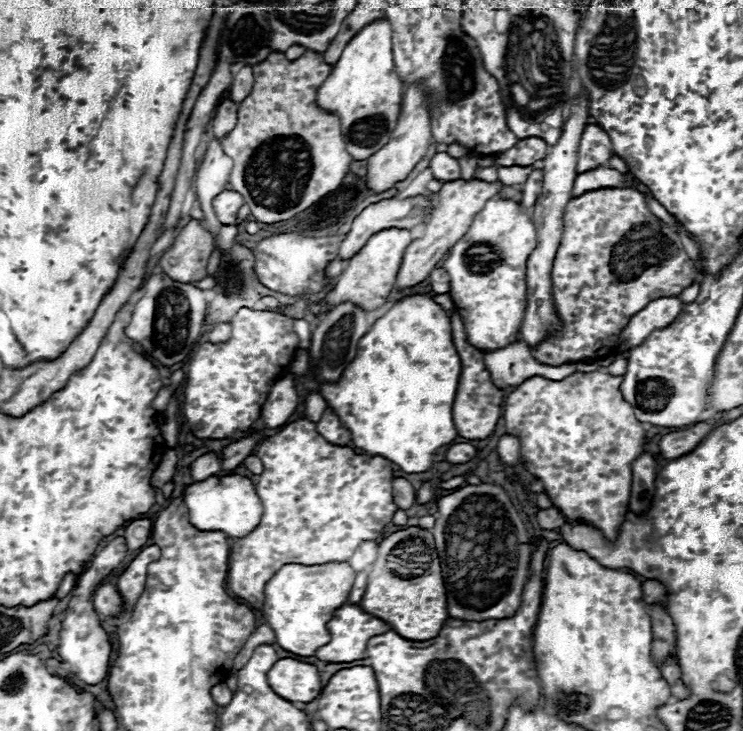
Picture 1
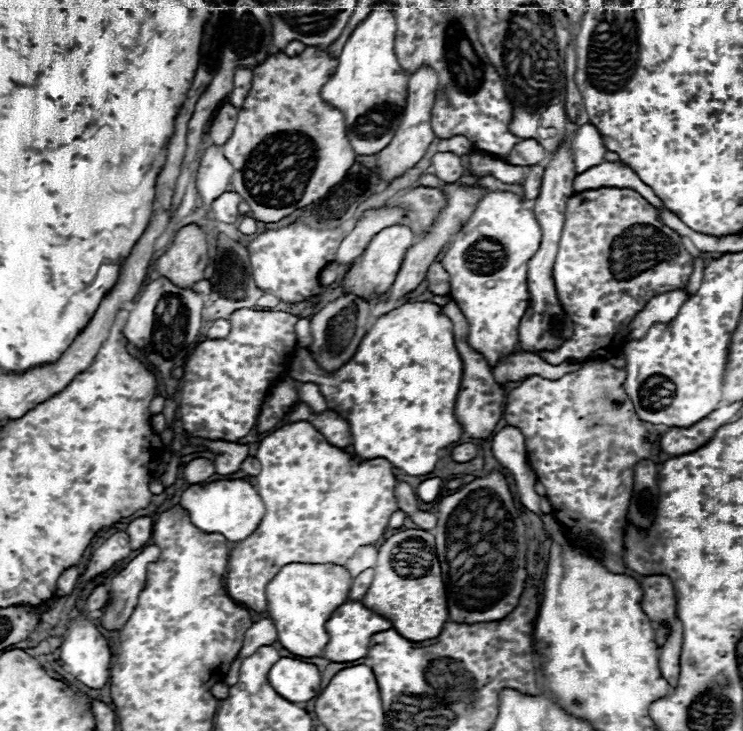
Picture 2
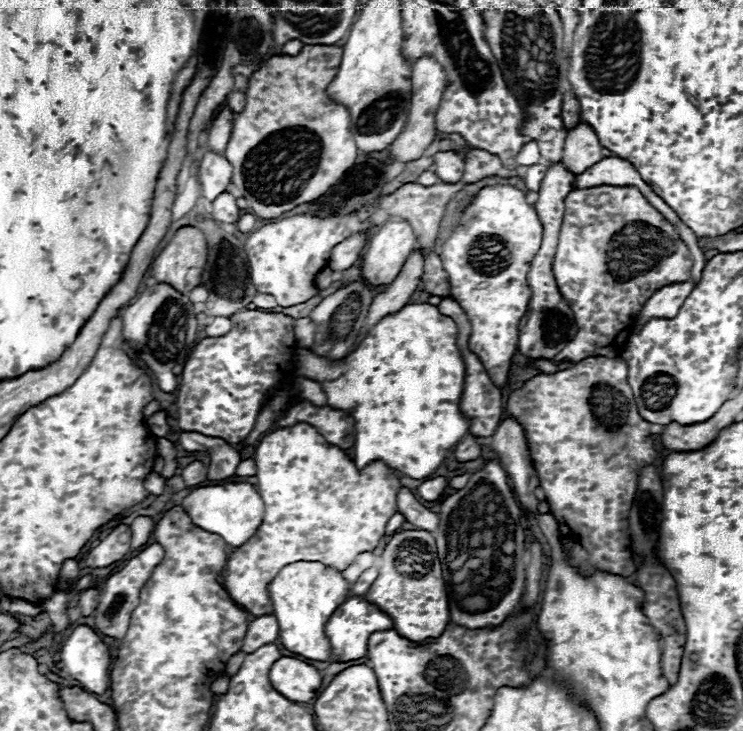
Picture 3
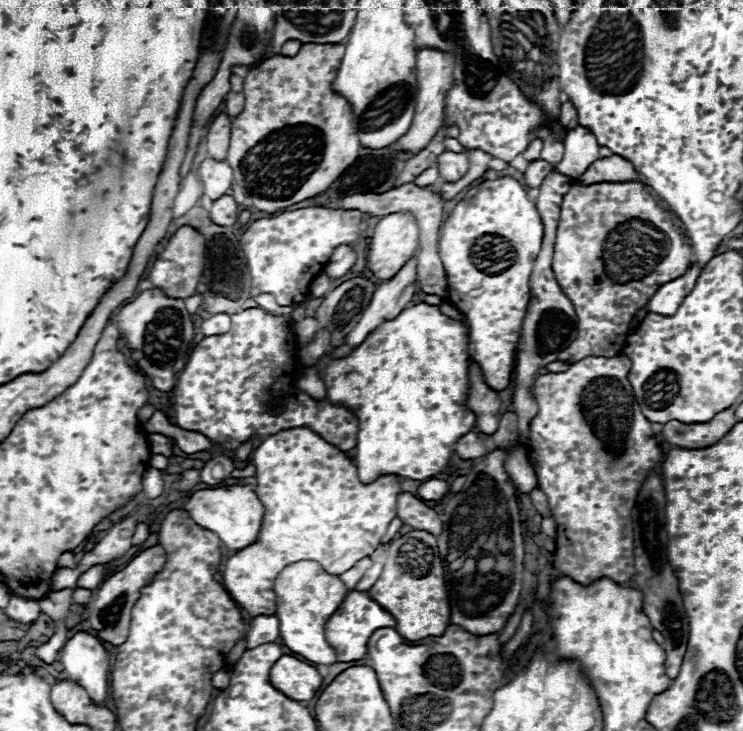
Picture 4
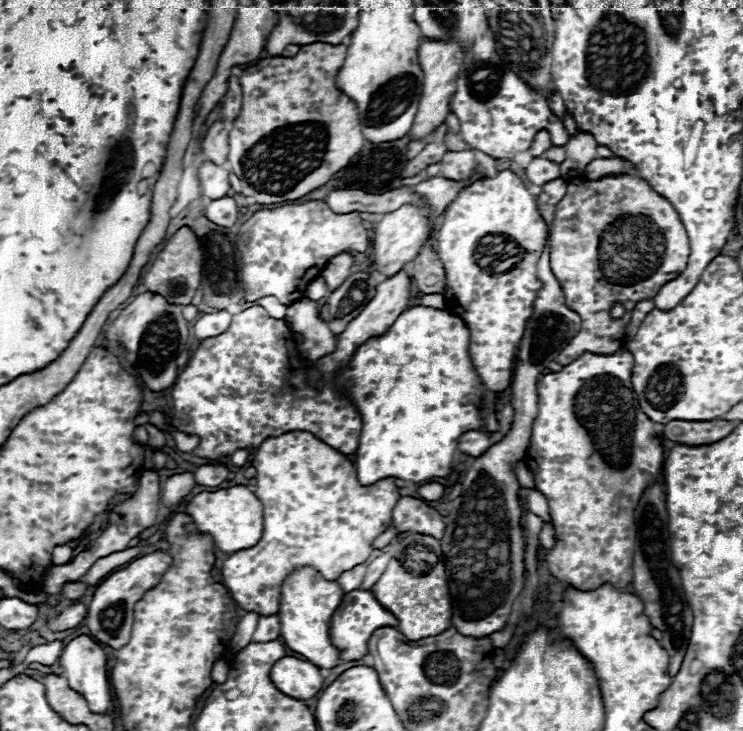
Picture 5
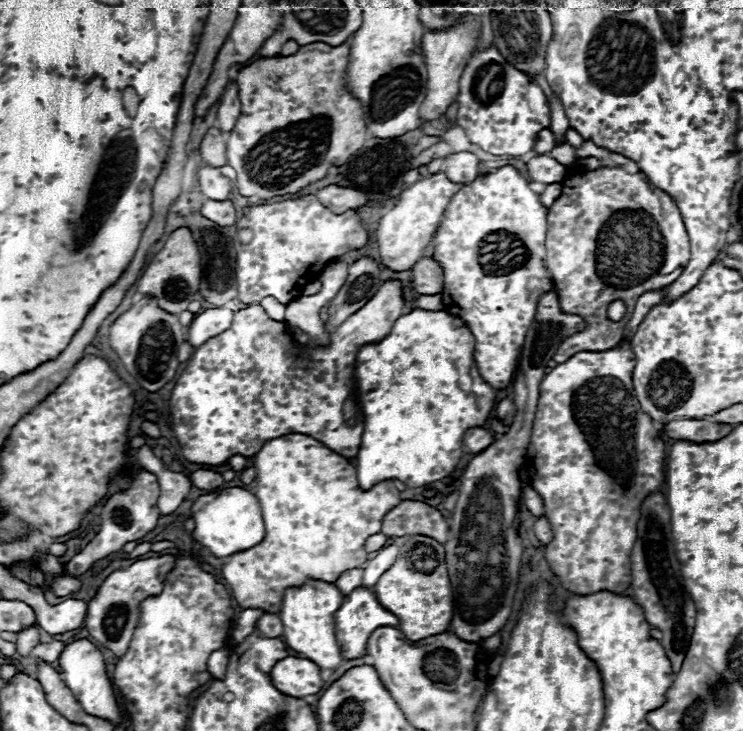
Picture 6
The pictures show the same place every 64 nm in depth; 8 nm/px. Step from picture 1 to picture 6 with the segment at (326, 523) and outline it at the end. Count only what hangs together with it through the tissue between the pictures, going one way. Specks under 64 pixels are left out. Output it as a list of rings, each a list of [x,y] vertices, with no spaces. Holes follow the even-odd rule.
[[[286,434],[268,440],[262,446],[262,452],[254,456],[254,468],[256,498],[262,506],[266,536],[262,544],[256,544],[246,552],[236,552],[222,568],[224,580],[228,582],[236,602],[242,608],[262,608],[266,612],[278,612],[286,588],[302,586],[306,580],[336,582],[342,572],[362,566],[368,558],[362,548],[366,538],[378,534],[384,514],[400,504],[400,492],[396,490],[392,480],[384,480],[370,492],[362,492],[358,488],[356,468],[348,462],[348,458],[332,452],[322,442],[306,434]]]

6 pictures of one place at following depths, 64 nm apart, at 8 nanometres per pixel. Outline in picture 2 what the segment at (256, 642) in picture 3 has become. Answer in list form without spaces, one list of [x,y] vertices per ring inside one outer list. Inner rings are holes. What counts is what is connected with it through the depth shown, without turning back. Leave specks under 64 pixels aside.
[[[262,618],[258,622],[254,622],[248,630],[246,630],[246,636],[244,636],[244,644],[242,644],[242,650],[238,656],[246,658],[250,654],[254,654],[260,646],[270,646],[278,640],[278,632],[276,632],[276,626],[270,618]]]

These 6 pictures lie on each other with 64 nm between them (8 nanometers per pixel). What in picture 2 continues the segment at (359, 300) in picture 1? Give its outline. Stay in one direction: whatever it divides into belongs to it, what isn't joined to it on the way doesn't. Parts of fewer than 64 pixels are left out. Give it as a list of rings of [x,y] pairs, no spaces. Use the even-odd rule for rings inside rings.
[[[394,224],[394,226],[380,230],[370,240],[370,244],[362,252],[362,256],[352,264],[350,272],[346,274],[344,292],[358,292],[358,296],[366,296],[370,302],[376,302],[378,296],[384,294],[390,288],[390,284],[394,282],[408,248],[414,244],[414,236],[410,236],[410,234],[412,234],[410,228],[404,224]]]

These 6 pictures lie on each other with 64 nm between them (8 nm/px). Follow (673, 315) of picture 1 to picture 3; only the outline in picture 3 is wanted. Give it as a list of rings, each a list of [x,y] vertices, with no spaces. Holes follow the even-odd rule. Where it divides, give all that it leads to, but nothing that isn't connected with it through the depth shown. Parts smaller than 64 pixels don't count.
[[[676,282],[654,292],[654,296],[650,296],[650,300],[640,310],[636,318],[636,328],[642,328],[642,324],[646,324],[650,318],[674,318],[692,288],[692,282]]]

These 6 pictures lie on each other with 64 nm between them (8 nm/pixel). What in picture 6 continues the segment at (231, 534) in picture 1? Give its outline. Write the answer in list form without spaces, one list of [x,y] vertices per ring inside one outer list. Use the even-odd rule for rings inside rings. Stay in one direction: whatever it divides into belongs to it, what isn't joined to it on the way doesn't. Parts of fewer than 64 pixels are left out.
[[[226,488],[220,492],[210,492],[200,496],[192,504],[192,520],[196,524],[192,536],[194,540],[216,558],[226,558],[236,552],[248,550],[264,540],[266,528],[262,520],[262,508],[258,498],[244,488]]]

